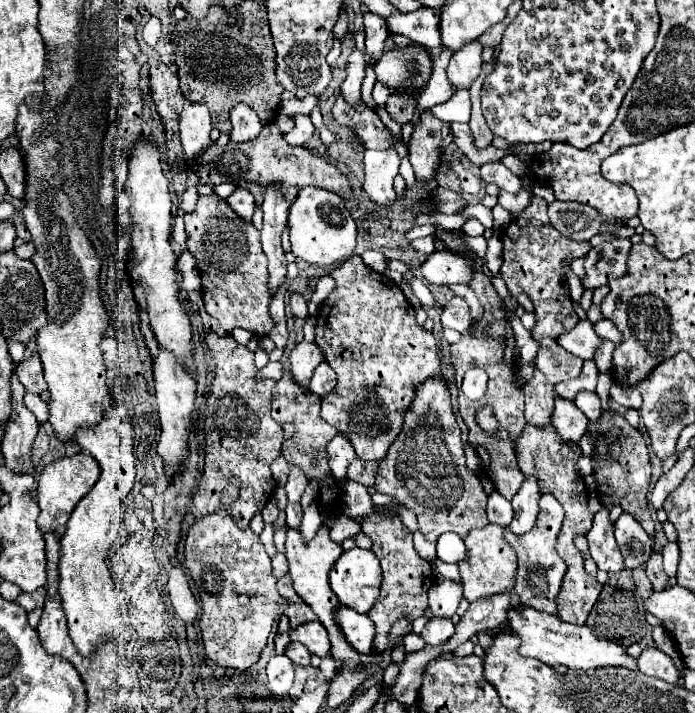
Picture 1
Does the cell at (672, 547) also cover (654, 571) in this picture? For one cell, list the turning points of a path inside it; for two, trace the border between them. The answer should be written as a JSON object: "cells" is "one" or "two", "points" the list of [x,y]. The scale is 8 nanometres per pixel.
{"cells":"two","points":[[661,552],[663,556],[663,567],[669,578]]}

